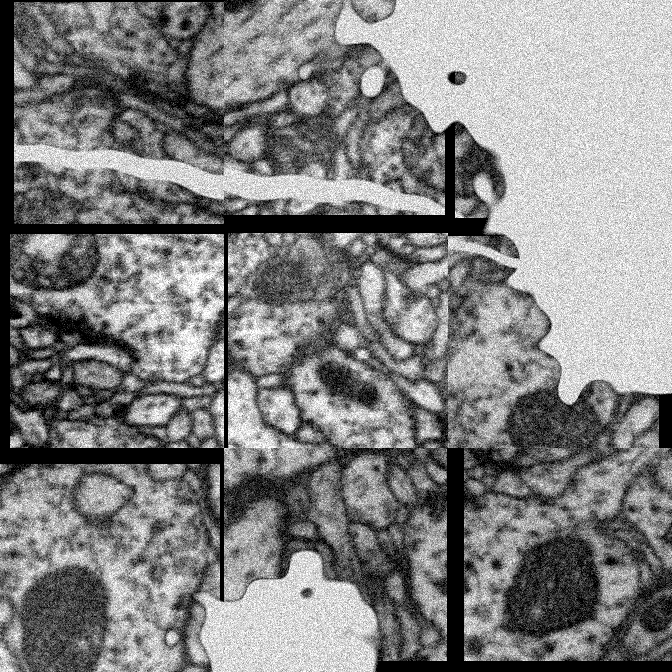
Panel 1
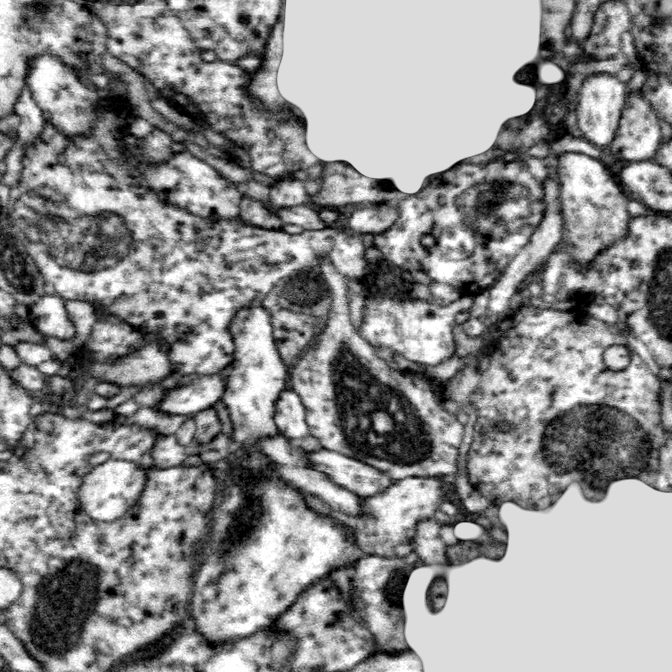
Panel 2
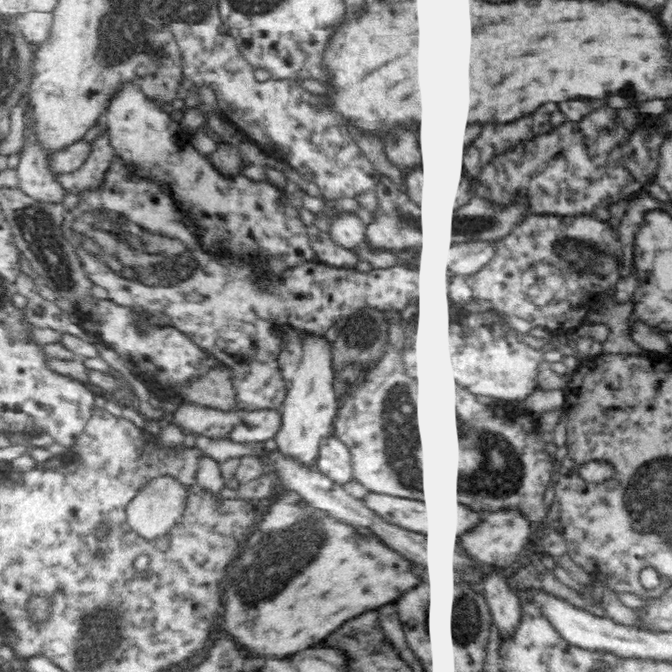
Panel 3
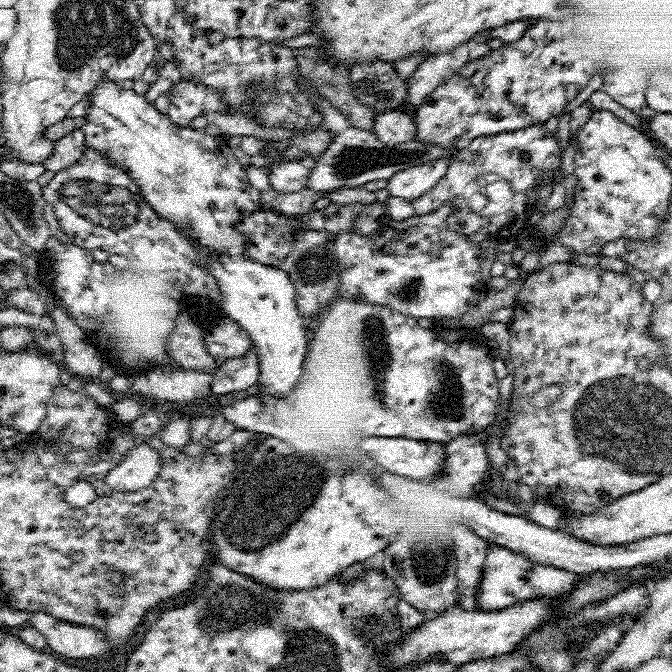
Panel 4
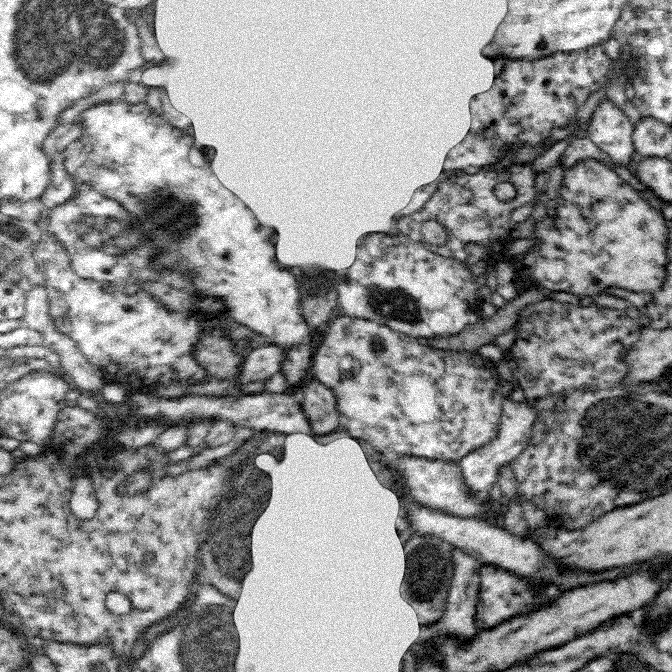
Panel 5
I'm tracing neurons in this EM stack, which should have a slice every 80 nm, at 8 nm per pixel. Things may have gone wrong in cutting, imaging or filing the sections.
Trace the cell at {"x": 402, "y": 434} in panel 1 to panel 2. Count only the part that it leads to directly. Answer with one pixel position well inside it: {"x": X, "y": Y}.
{"x": 356, "y": 404}

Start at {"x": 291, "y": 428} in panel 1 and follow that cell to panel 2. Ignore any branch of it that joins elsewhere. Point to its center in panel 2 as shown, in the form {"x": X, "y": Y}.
{"x": 290, "y": 412}

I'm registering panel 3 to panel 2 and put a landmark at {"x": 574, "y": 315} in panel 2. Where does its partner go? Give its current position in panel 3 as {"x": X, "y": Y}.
{"x": 659, "y": 361}

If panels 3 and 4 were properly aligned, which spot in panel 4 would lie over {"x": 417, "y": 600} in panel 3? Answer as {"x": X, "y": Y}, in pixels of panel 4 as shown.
{"x": 401, "y": 544}

